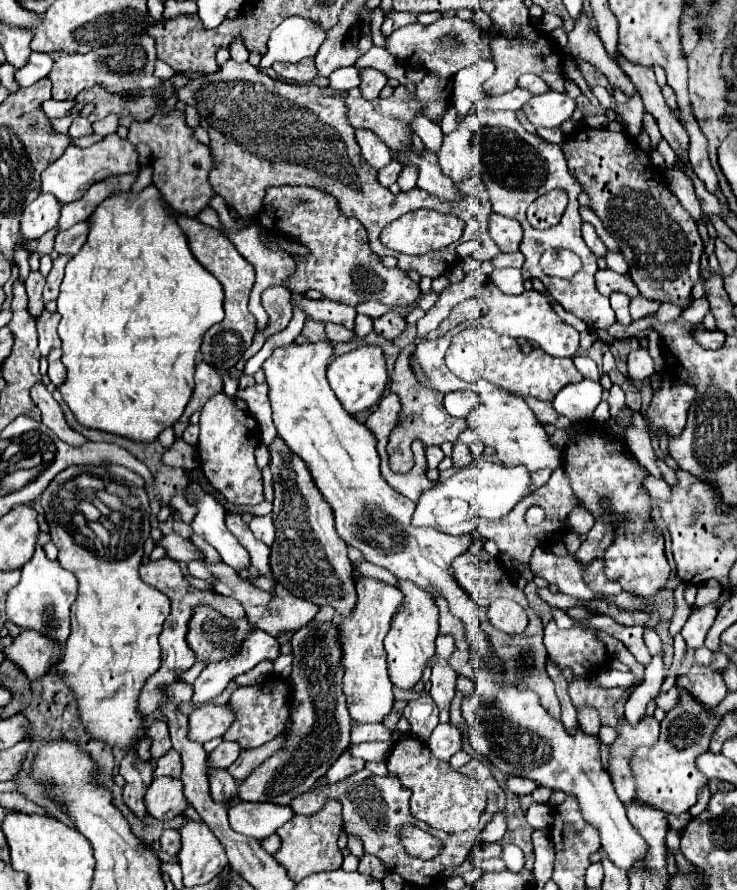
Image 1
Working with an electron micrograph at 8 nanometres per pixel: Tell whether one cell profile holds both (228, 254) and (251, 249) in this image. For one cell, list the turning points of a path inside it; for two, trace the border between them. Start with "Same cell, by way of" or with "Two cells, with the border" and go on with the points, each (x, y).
Two cells, with the border (225, 232), (236, 246), (236, 249), (241, 253), (241, 256), (245, 257), (245, 260), (248, 260), (249, 264), (253, 265), (255, 283), (252, 290)

